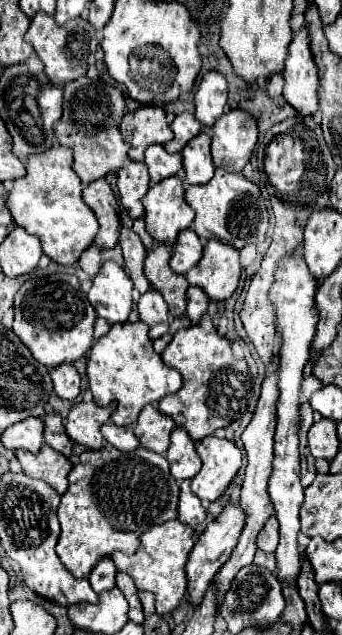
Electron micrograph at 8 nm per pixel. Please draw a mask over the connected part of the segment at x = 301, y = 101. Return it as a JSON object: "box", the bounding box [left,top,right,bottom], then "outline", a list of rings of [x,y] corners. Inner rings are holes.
{"box":[282,27,318,117],"outline":[[[304,27],[304,31],[300,31],[288,47],[282,95],[300,117],[308,117],[318,111],[316,89],[318,73],[310,53],[310,33]]]}

